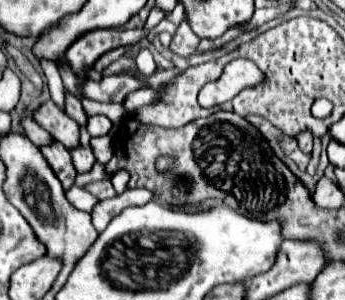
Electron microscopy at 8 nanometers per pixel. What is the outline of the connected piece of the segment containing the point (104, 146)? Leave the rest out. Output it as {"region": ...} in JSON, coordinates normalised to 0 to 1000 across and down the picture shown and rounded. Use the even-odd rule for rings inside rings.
{"region":[[[293,453],[293,460],[264,460],[264,500],[275,513],[275,533],[287,547],[310,547],[328,520],[328,473],[322,453]]]}

